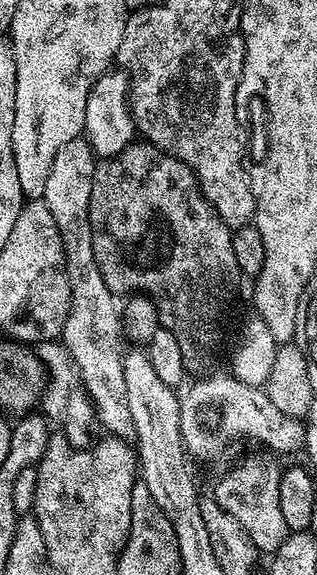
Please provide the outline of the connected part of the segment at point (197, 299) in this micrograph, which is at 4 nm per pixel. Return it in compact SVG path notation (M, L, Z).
M134 142L123 149L118 156L102 159L94 167L89 217L91 218L91 230L95 242L95 262L99 262L103 282L107 282L107 286L115 294L122 294L121 292L125 292L124 294L144 294L152 298L157 307L161 327L171 330L171 334L175 334L175 338L179 338L179 350L183 350L186 365L193 366L193 364L199 363L212 350L213 343L217 340L217 327L221 324L221 311L224 310L225 299L229 296L229 283L232 282L233 275L237 276L239 271L236 266L235 252L232 249L234 233L231 231L230 225L223 223L205 201L205 195L201 193L201 188L197 184L197 175L182 160L169 156L153 144Z

